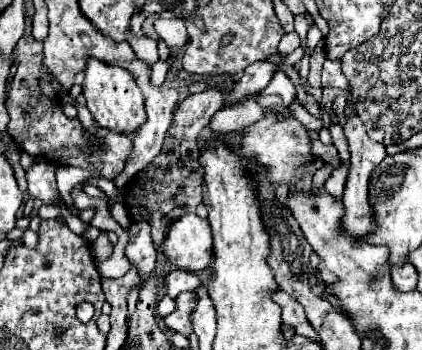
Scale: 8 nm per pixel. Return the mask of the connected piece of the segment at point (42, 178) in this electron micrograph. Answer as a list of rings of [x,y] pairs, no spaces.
[[[39,162],[33,164],[31,168],[27,168],[27,182],[29,182],[29,194],[33,198],[39,198],[43,204],[51,204],[51,206],[61,206],[61,196],[55,184],[55,176],[53,176],[55,166],[51,166],[49,162]]]

